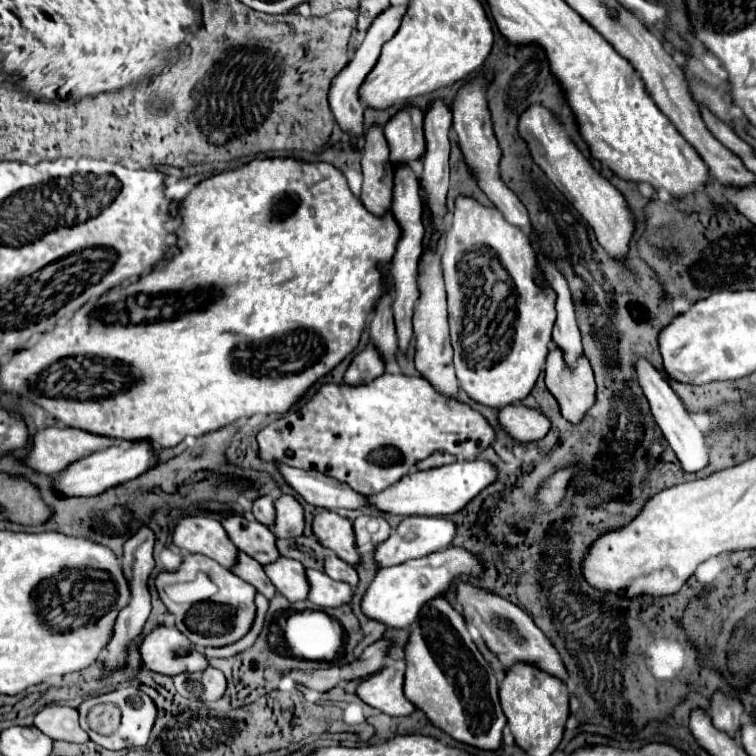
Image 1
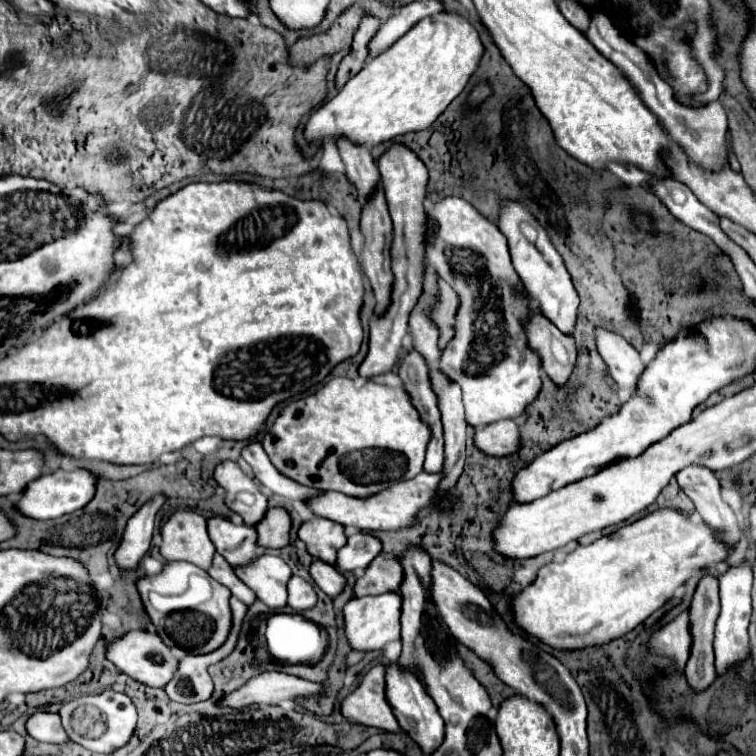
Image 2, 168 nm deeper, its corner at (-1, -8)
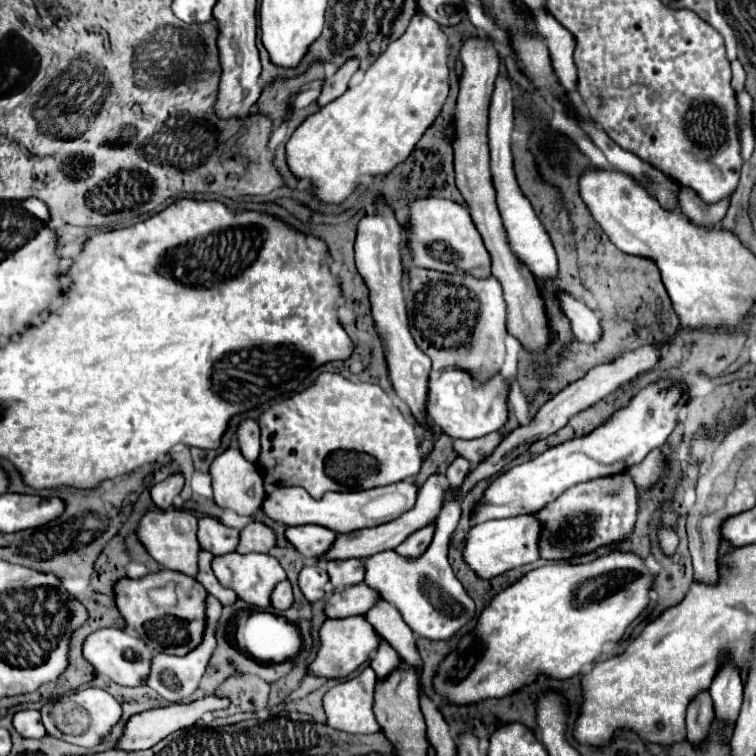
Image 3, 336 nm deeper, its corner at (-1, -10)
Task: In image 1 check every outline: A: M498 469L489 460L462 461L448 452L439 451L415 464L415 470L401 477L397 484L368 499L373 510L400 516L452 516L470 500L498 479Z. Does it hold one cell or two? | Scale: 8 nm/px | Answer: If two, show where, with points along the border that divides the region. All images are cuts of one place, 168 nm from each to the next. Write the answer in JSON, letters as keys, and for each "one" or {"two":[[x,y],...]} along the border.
{"A":{"two":[[458,460],[438,467],[415,470]]}}

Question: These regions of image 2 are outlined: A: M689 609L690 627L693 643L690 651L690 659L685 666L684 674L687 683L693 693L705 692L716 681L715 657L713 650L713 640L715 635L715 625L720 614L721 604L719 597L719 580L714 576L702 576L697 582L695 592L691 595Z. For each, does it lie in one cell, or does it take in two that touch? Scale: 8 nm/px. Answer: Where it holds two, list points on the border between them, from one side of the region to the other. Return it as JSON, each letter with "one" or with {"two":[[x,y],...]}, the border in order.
{"A":"one"}

